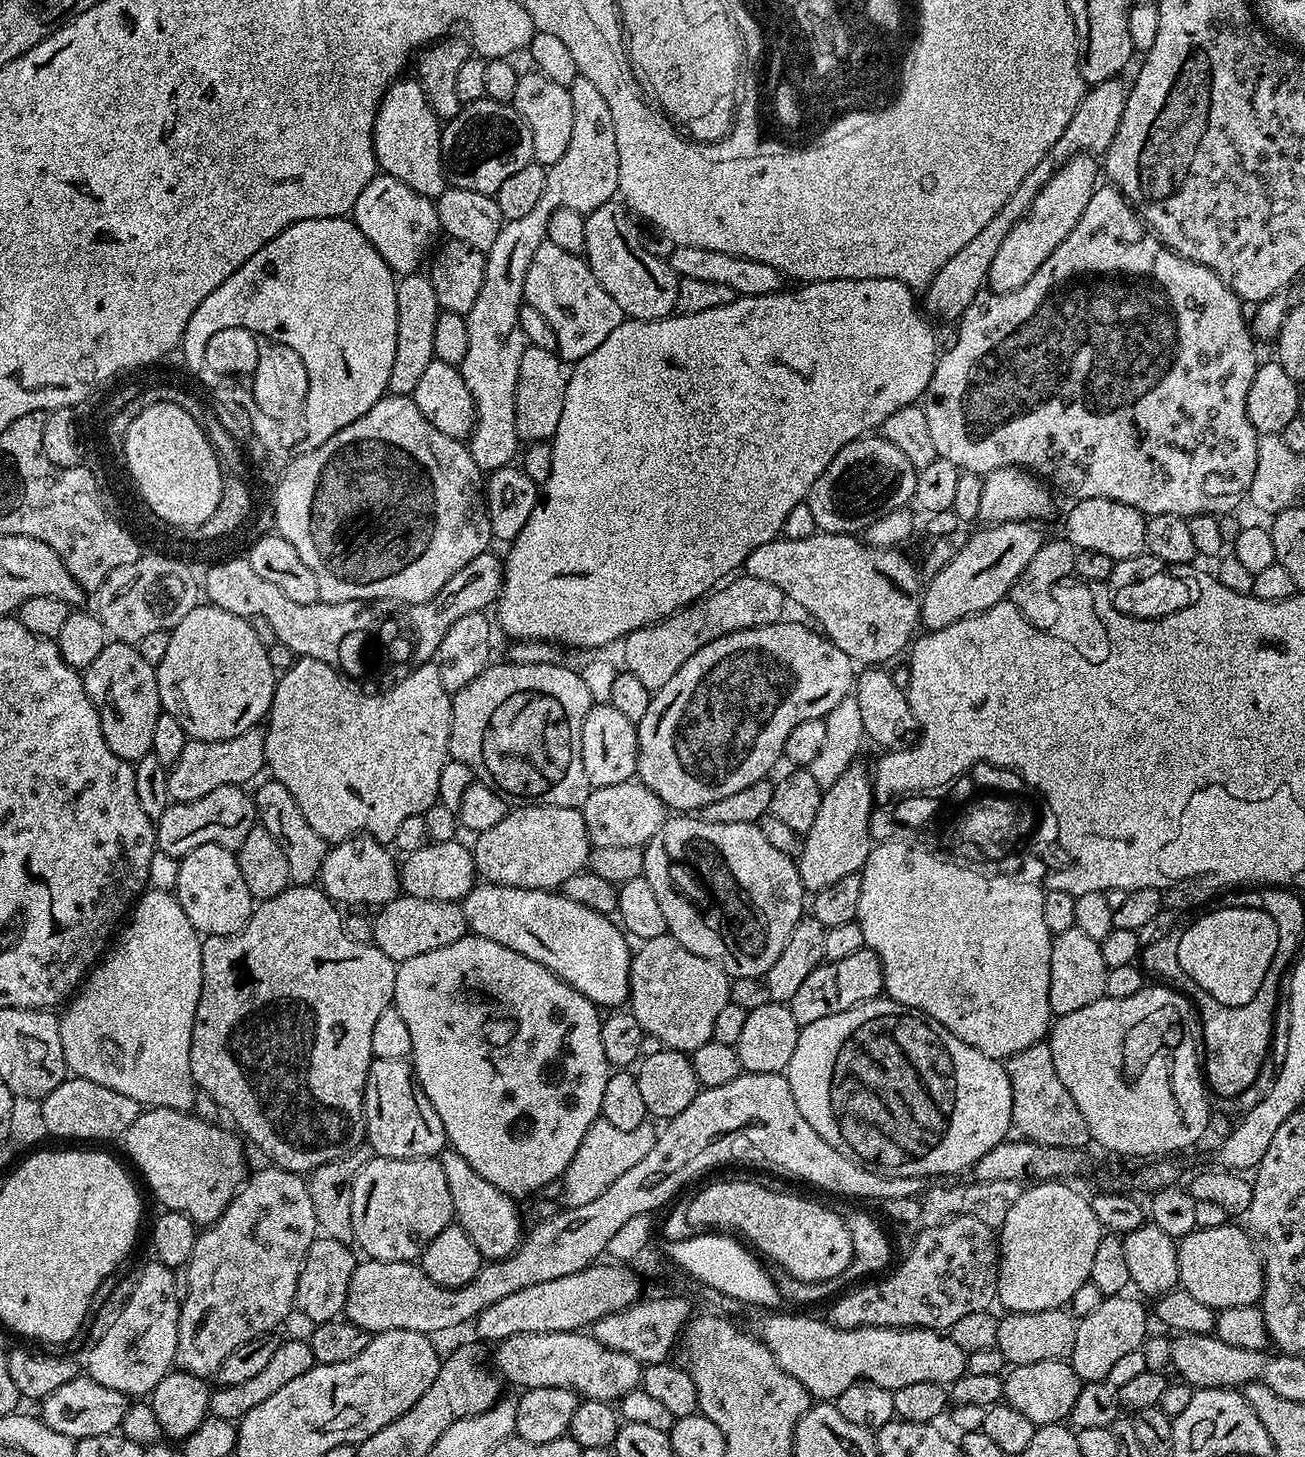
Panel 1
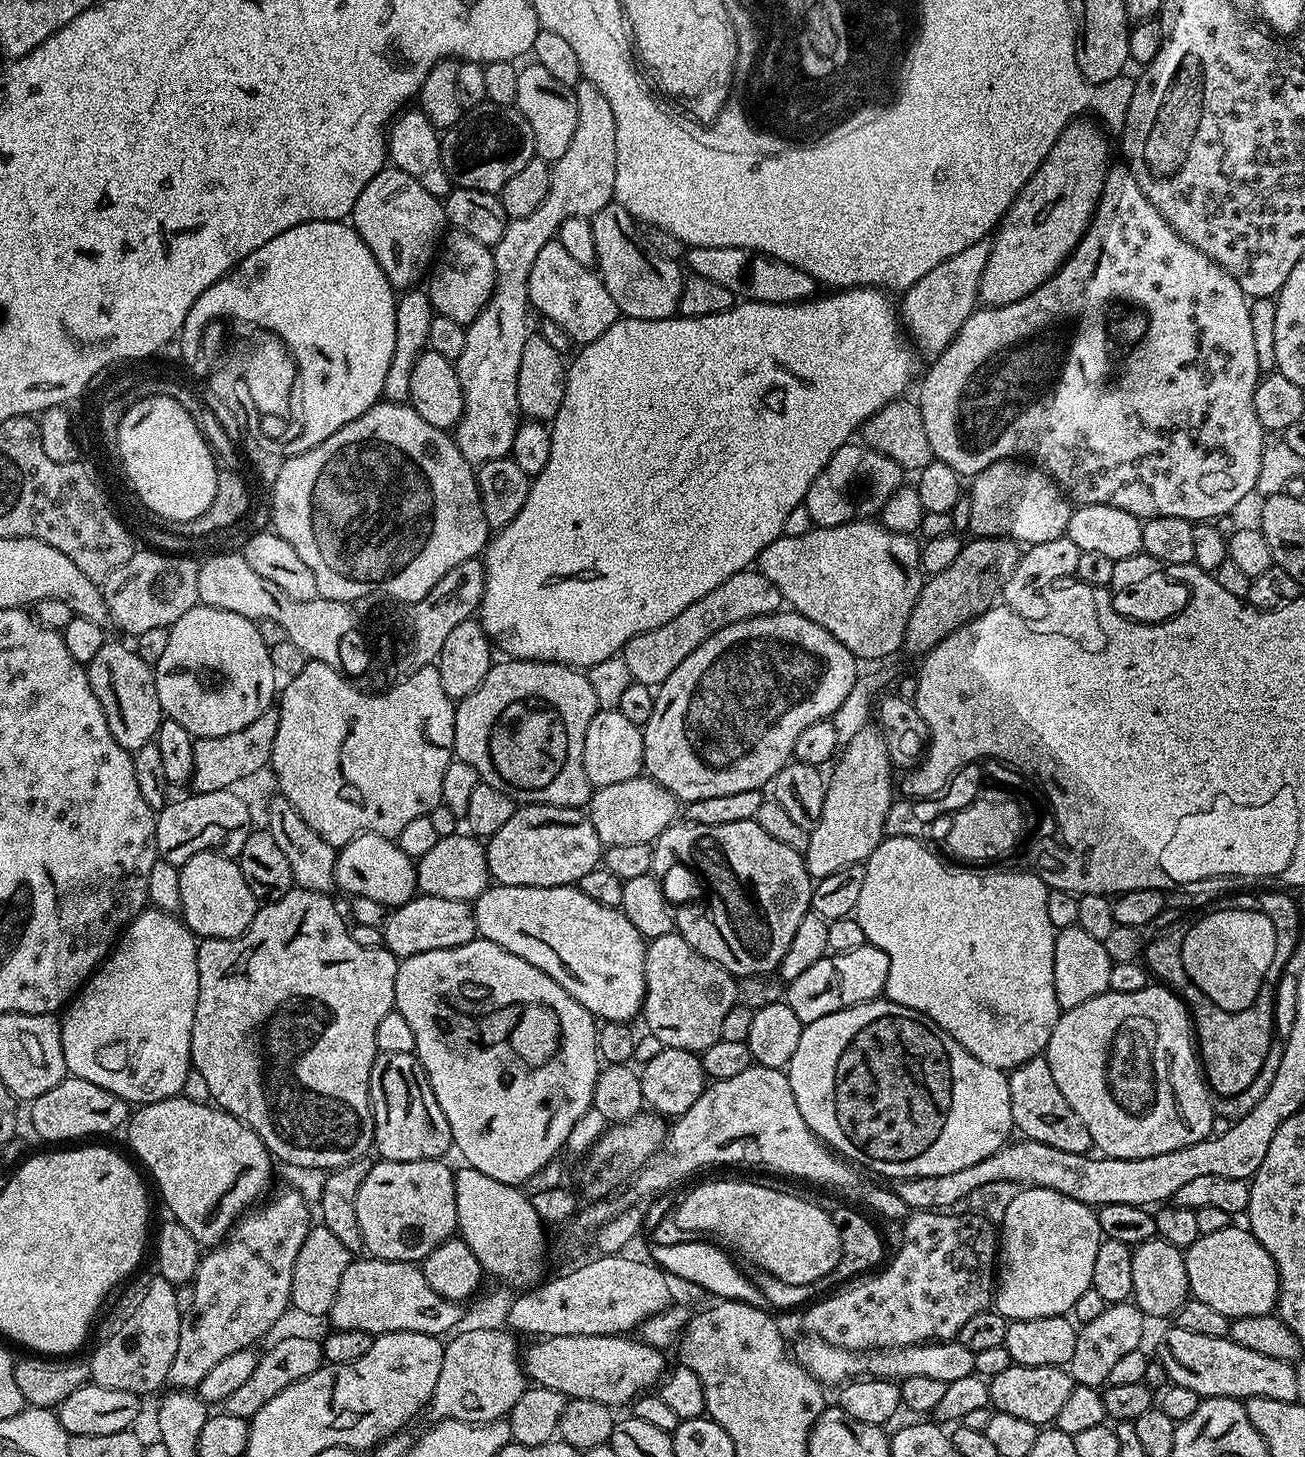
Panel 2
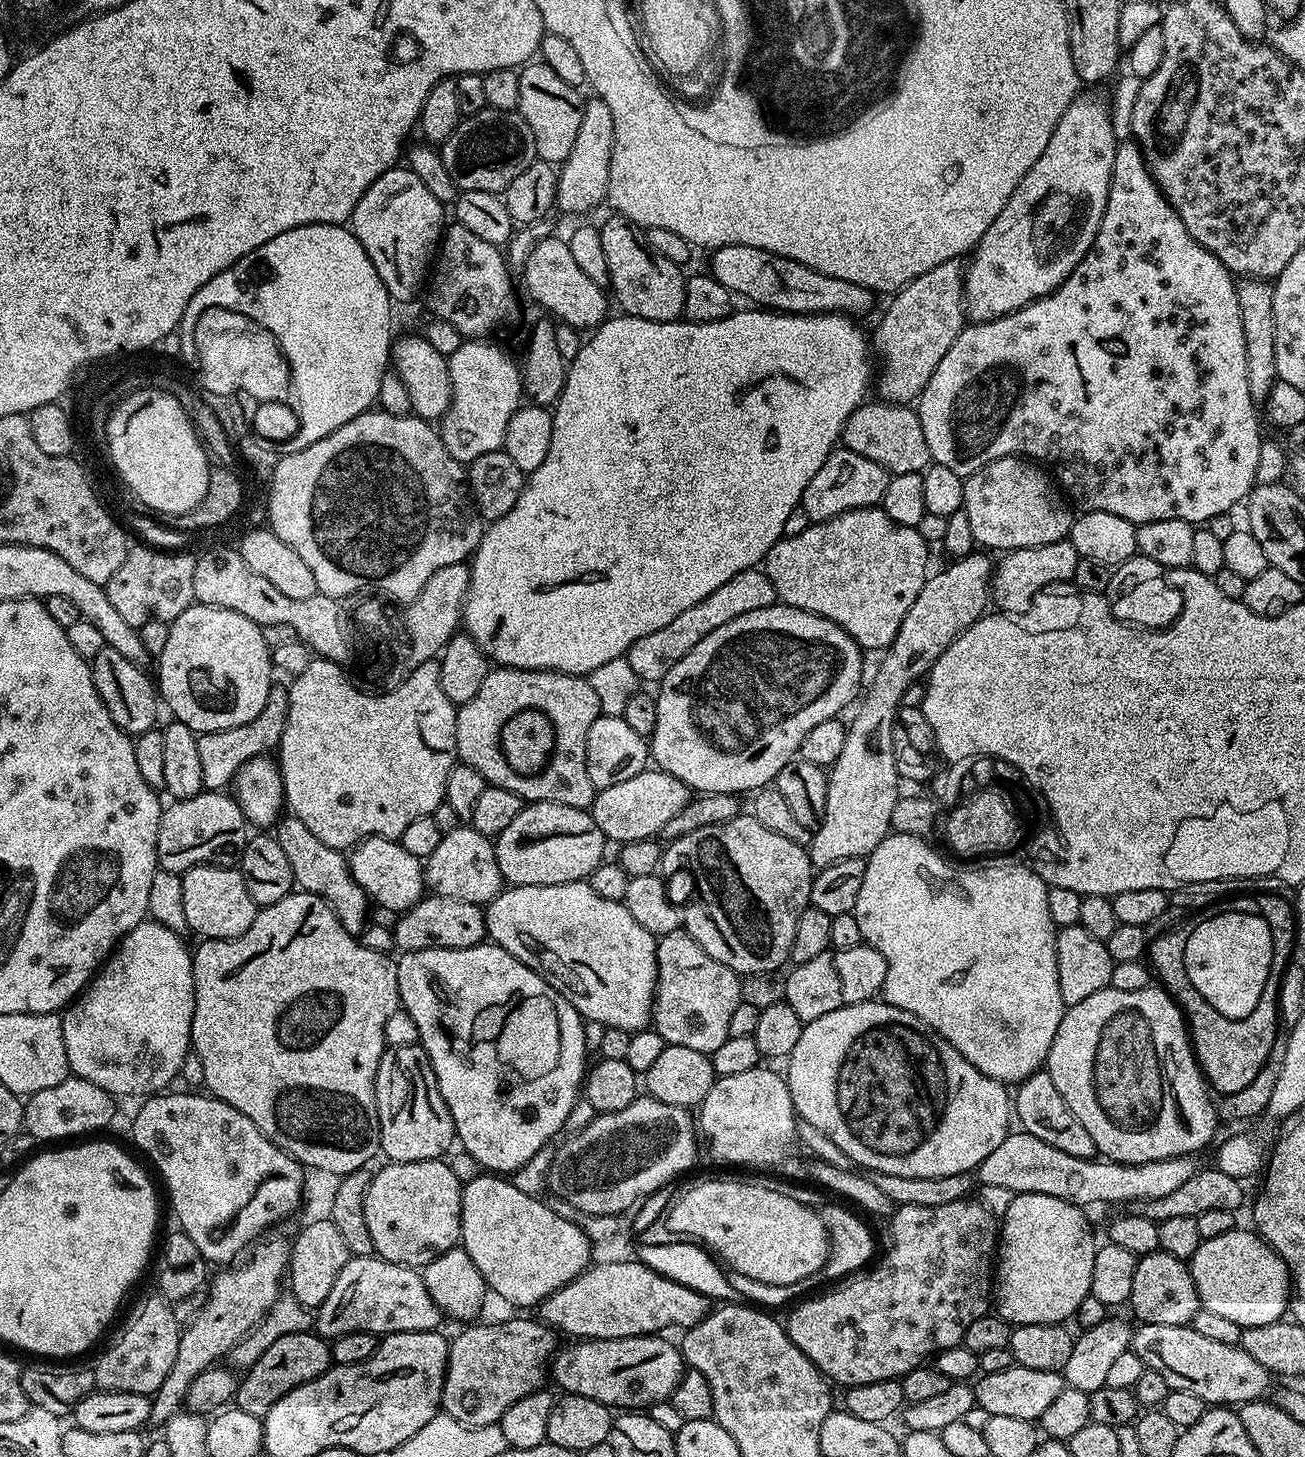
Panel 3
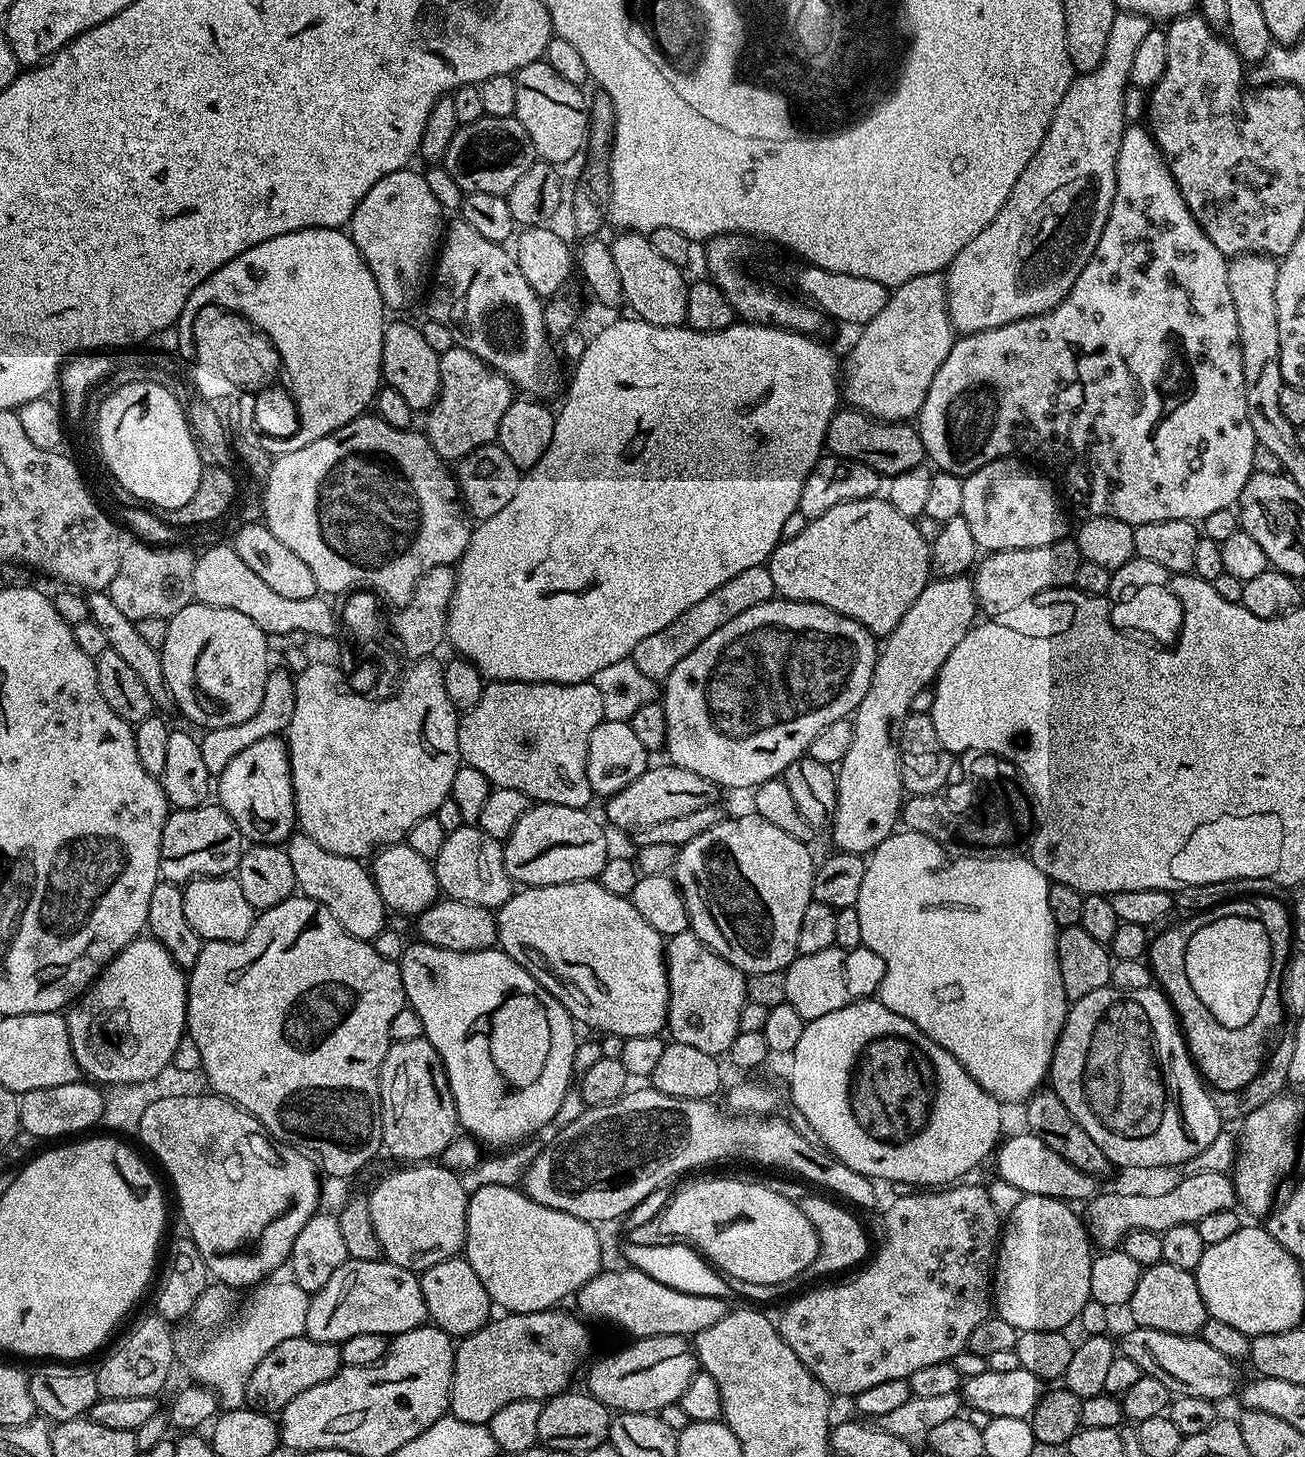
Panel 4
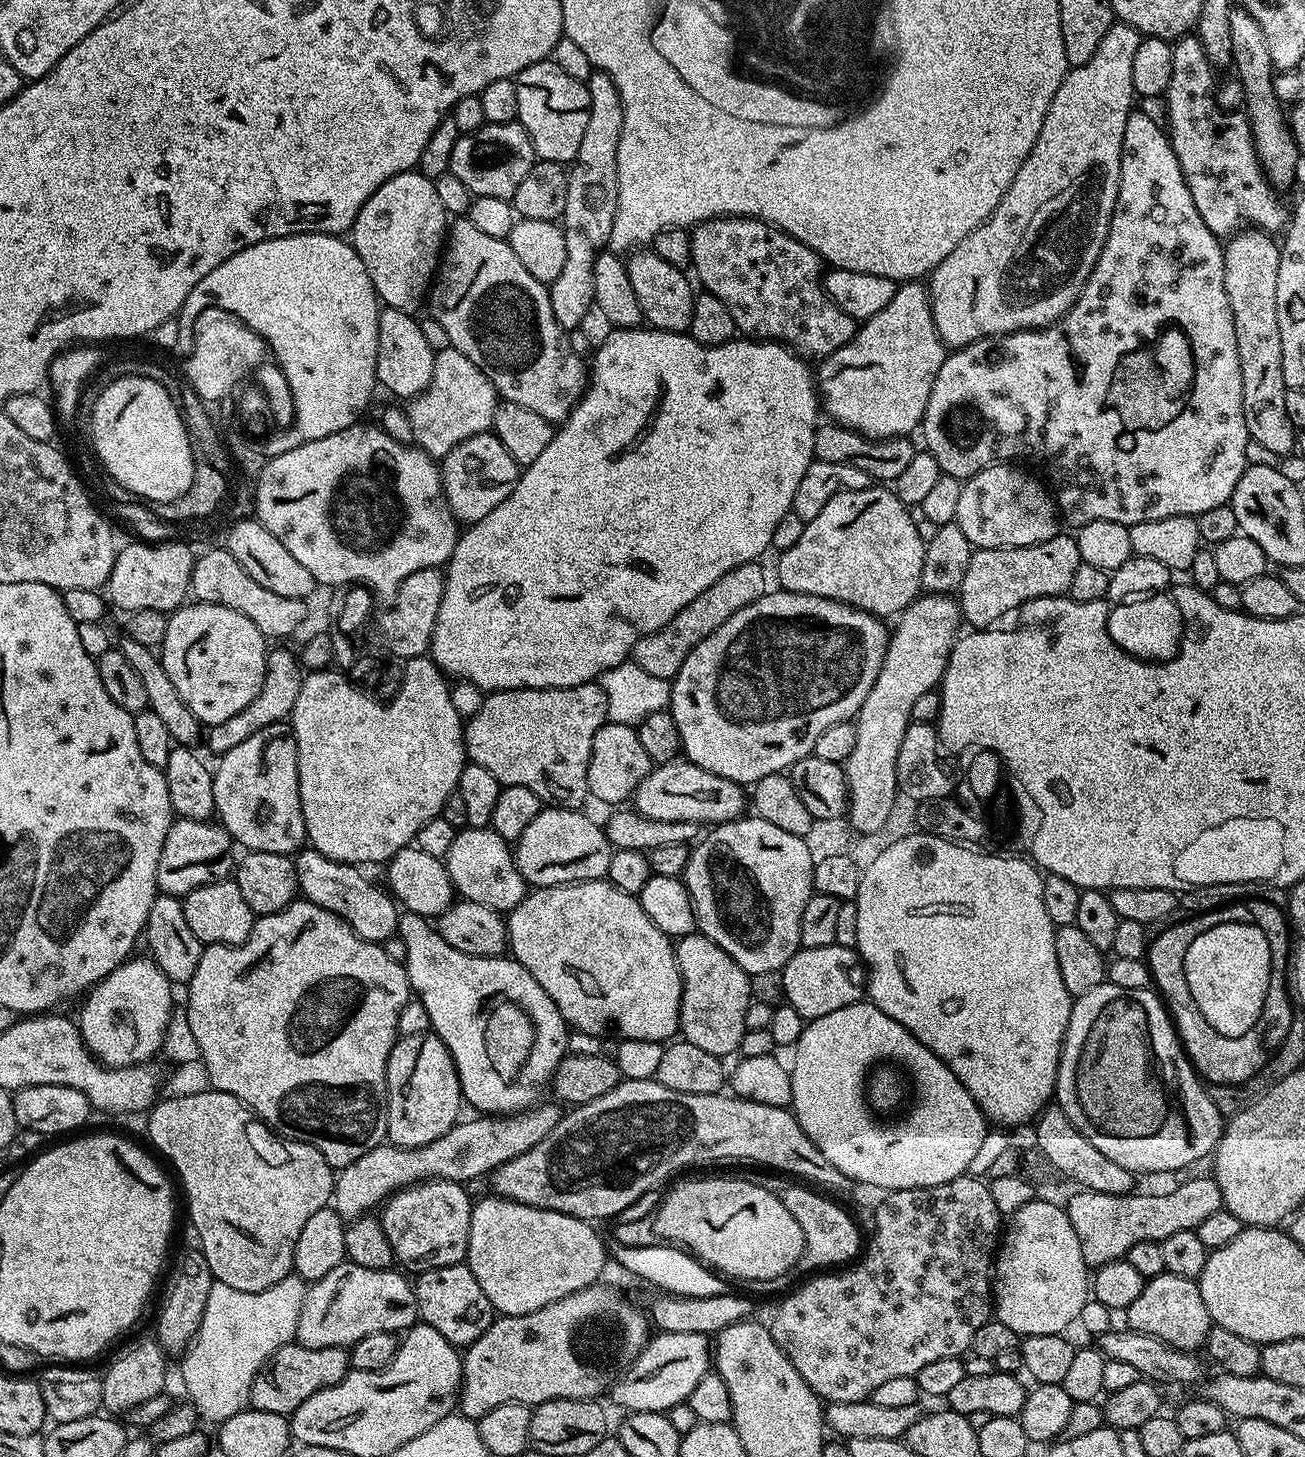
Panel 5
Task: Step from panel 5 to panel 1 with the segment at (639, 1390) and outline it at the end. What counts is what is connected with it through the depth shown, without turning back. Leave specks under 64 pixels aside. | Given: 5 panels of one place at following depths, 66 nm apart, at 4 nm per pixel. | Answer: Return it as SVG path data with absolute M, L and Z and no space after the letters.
M547 1332L518 1334L495 1345L494 1368L505 1381L517 1384L520 1390L530 1388L569 1388L577 1397L586 1400L619 1402L630 1390L640 1387L642 1365L618 1350L610 1350L592 1335L579 1332Z

